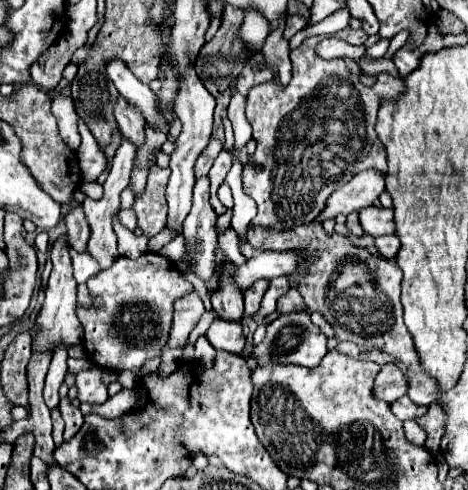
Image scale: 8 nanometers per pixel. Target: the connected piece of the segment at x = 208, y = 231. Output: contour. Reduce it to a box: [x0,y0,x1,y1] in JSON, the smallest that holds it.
[183,177,217,281]

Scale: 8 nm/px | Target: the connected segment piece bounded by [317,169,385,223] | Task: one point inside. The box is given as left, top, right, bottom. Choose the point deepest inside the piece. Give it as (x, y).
(365, 187)

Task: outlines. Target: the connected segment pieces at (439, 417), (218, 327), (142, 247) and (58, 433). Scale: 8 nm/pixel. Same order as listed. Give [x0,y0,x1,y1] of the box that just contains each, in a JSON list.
[[417,403,447,453],[205,317,245,353],[113,215,147,257],[51,407,65,446]]

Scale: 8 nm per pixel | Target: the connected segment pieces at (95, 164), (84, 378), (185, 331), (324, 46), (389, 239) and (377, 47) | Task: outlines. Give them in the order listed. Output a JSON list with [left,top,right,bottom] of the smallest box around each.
[[77,121,107,183],[75,369,107,405],[167,291,205,349],[317,37,365,59],[375,235,399,259],[366,39,390,58]]

